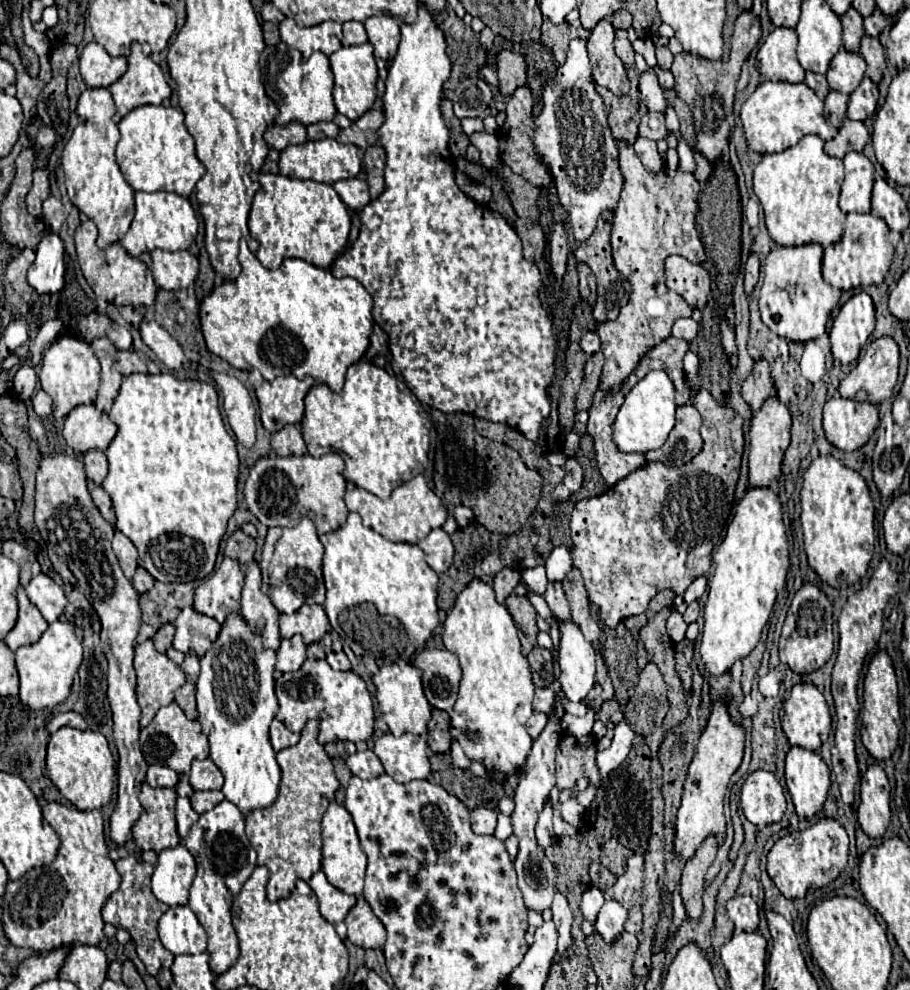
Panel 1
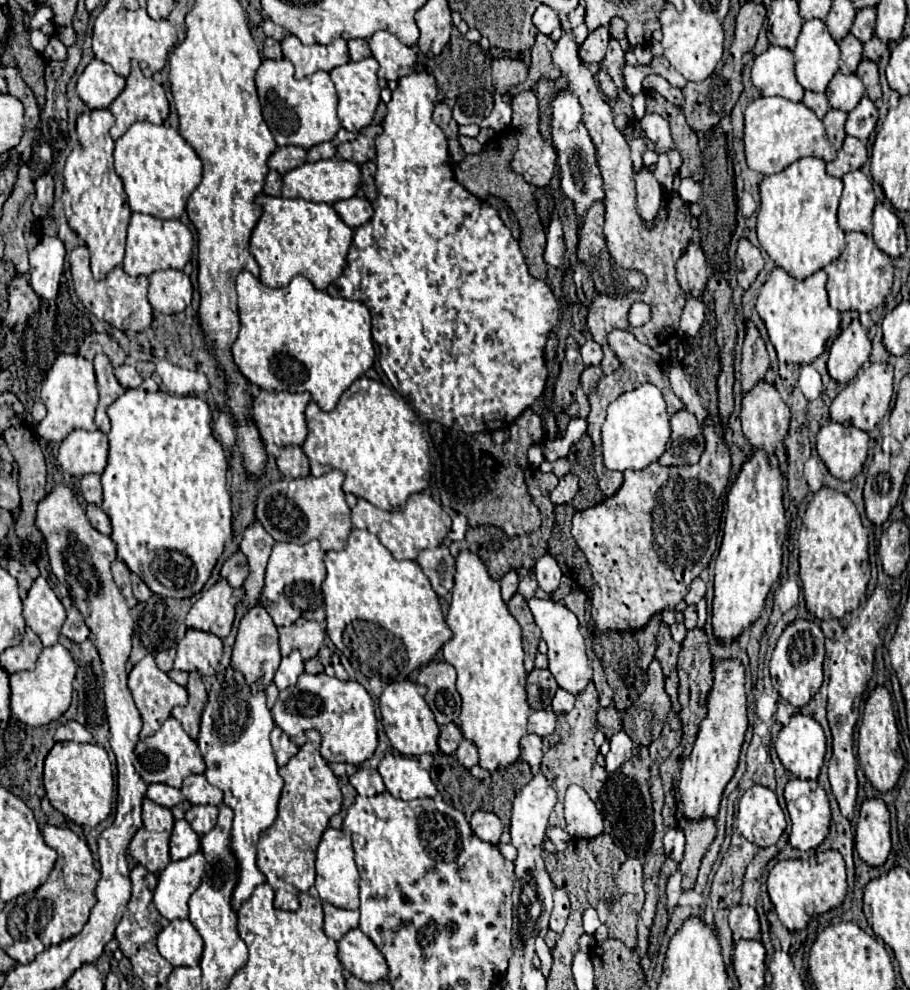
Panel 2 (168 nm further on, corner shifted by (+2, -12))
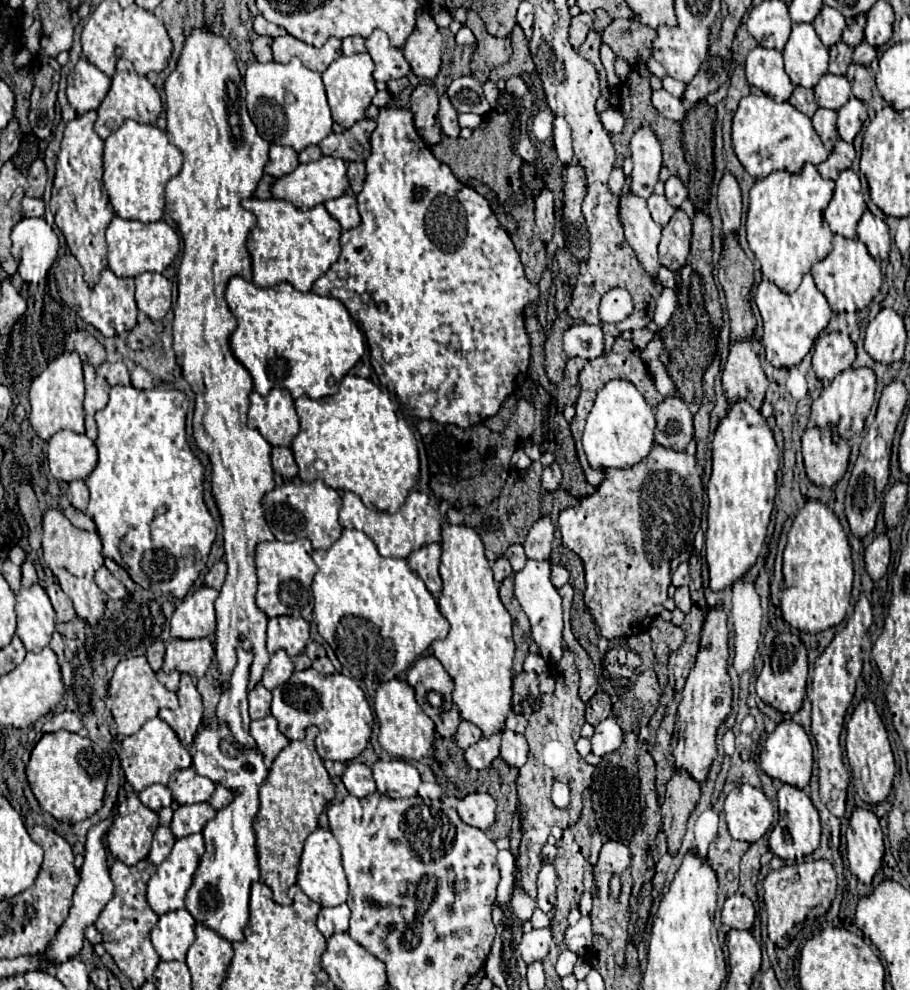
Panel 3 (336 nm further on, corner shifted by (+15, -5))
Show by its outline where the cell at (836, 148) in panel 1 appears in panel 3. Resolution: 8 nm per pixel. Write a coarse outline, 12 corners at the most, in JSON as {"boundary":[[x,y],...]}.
{"boundary":[[838,141],[834,151],[816,169],[836,179],[854,161],[854,145]]}

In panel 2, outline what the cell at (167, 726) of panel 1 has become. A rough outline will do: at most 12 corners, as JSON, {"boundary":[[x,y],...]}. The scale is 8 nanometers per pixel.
{"boundary":[[173,716],[135,754],[147,784],[181,788],[205,772],[197,742]]}

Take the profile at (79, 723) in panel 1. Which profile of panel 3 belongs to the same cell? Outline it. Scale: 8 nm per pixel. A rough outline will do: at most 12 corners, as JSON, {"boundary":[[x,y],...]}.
{"boundary":[[64,711],[50,717],[44,733],[60,729],[78,733],[82,729],[74,713]]}

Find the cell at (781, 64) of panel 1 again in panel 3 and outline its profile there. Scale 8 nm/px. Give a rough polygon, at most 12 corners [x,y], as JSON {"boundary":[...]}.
{"boundary":[[760,45],[746,57],[752,89],[786,101],[794,89],[782,53]]}

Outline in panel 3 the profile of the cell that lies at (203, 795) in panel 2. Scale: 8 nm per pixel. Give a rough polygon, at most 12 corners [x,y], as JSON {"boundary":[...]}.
{"boundary":[[194,769],[172,773],[172,797],[184,803],[204,803],[216,783]]}

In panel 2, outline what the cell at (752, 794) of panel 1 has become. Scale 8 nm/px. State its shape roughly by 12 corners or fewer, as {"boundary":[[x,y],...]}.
{"boundary":[[773,790],[741,796],[737,828],[759,848],[781,838],[785,814]]}

